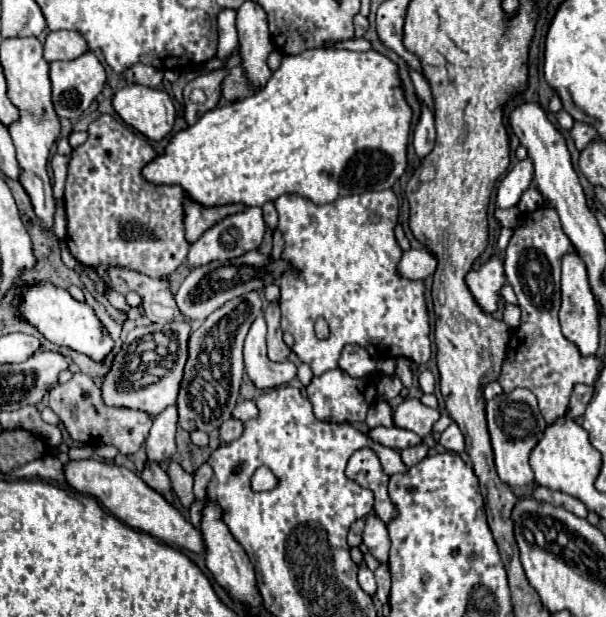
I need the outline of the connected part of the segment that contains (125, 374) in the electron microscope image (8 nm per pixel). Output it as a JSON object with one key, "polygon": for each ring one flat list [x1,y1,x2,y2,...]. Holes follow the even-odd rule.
{"polygon":[[178,322,178,324,170,324,170,326,156,326,150,324,146,328,136,328,128,334,128,338,122,344,122,350,114,356,112,366,108,370,108,374,102,378,102,398,106,406,112,408,132,408,132,410,142,410,150,416,156,416,160,412,164,412,168,406,176,404,176,394,180,388,180,380,182,380,182,368,186,362,186,350,188,350,188,336,190,336,190,324,188,322],[152,332,172,332,174,334,174,342,176,342,176,350,172,354,160,356,158,352,150,350,146,352,146,348,142,346,140,350,132,350,130,346,132,342,136,342,142,334,152,334]]}

